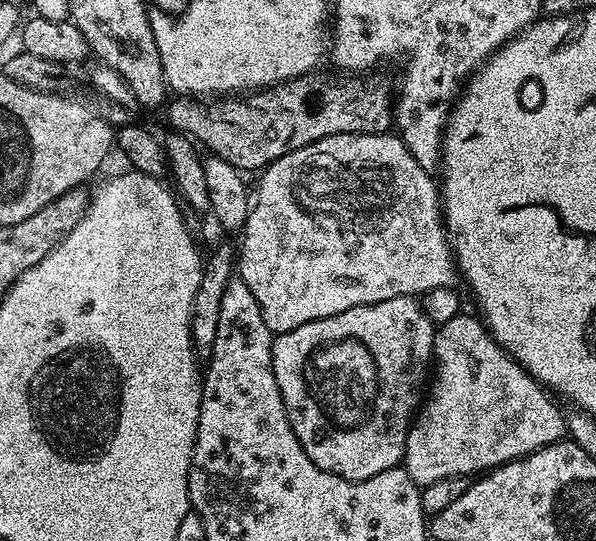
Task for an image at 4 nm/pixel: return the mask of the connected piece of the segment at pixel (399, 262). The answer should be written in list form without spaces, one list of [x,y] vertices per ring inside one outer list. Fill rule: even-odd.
[[[345,132],[344,134],[332,134],[325,136],[319,140],[314,141],[313,144],[292,150],[288,154],[284,154],[284,158],[280,158],[276,162],[272,162],[264,171],[257,177],[258,192],[253,193],[252,207],[250,209],[250,217],[246,219],[246,227],[241,233],[242,248],[240,244],[240,251],[236,256],[236,272],[237,275],[248,286],[248,290],[252,290],[252,298],[256,298],[256,302],[260,306],[260,314],[264,318],[264,322],[269,326],[271,333],[277,334],[280,332],[287,332],[288,330],[296,330],[296,326],[304,326],[304,322],[312,322],[320,318],[328,318],[340,314],[344,310],[352,310],[361,304],[375,304],[376,302],[388,302],[388,298],[400,298],[401,296],[413,296],[421,298],[425,292],[431,292],[437,288],[451,287],[459,279],[460,273],[454,263],[454,253],[450,250],[450,241],[446,238],[446,226],[442,209],[440,207],[440,188],[427,169],[420,166],[420,162],[416,162],[416,158],[412,158],[412,154],[408,150],[408,146],[402,141],[401,136],[391,134],[390,132]]]

